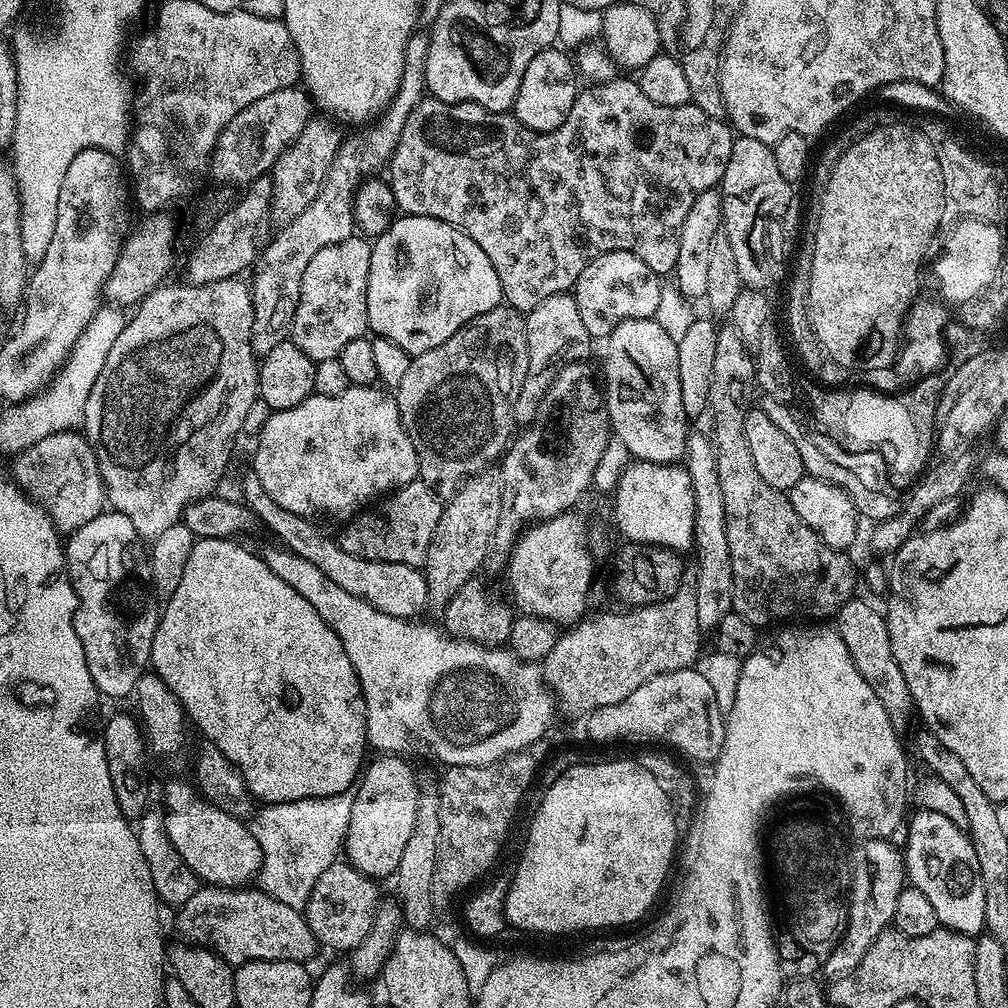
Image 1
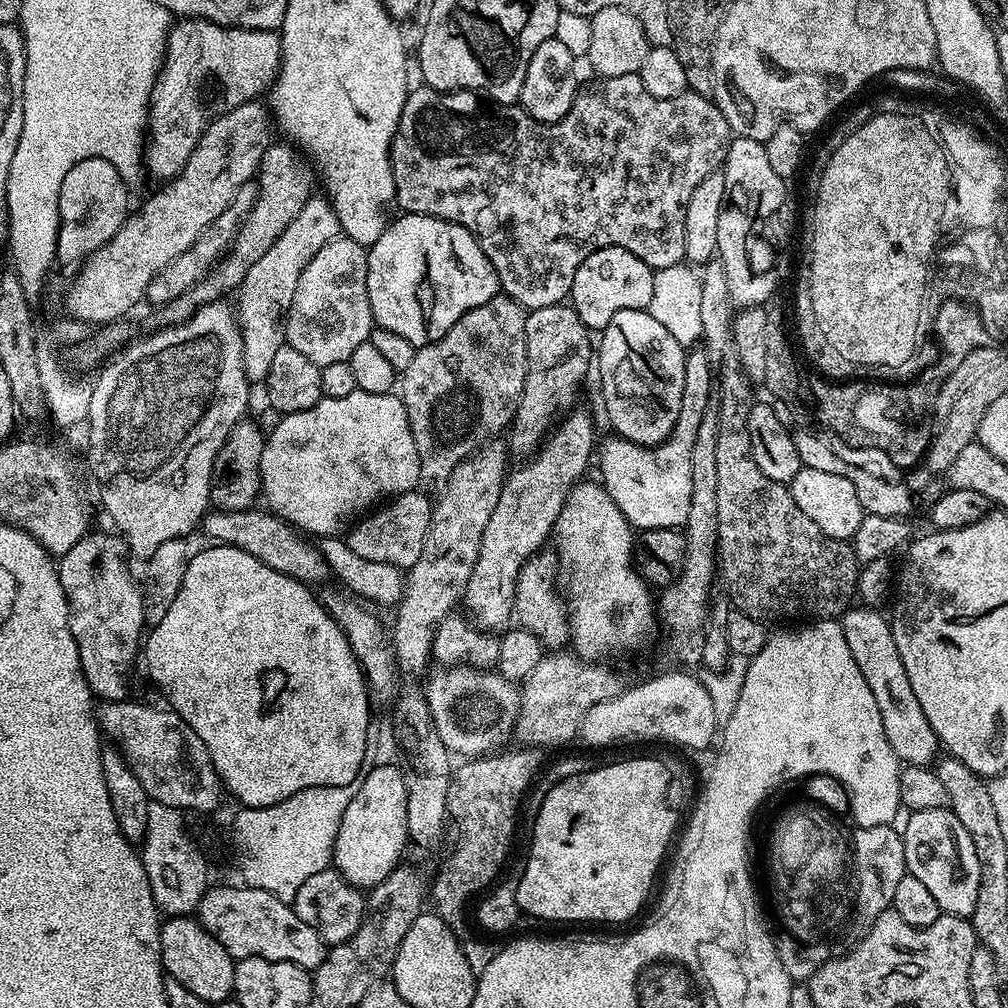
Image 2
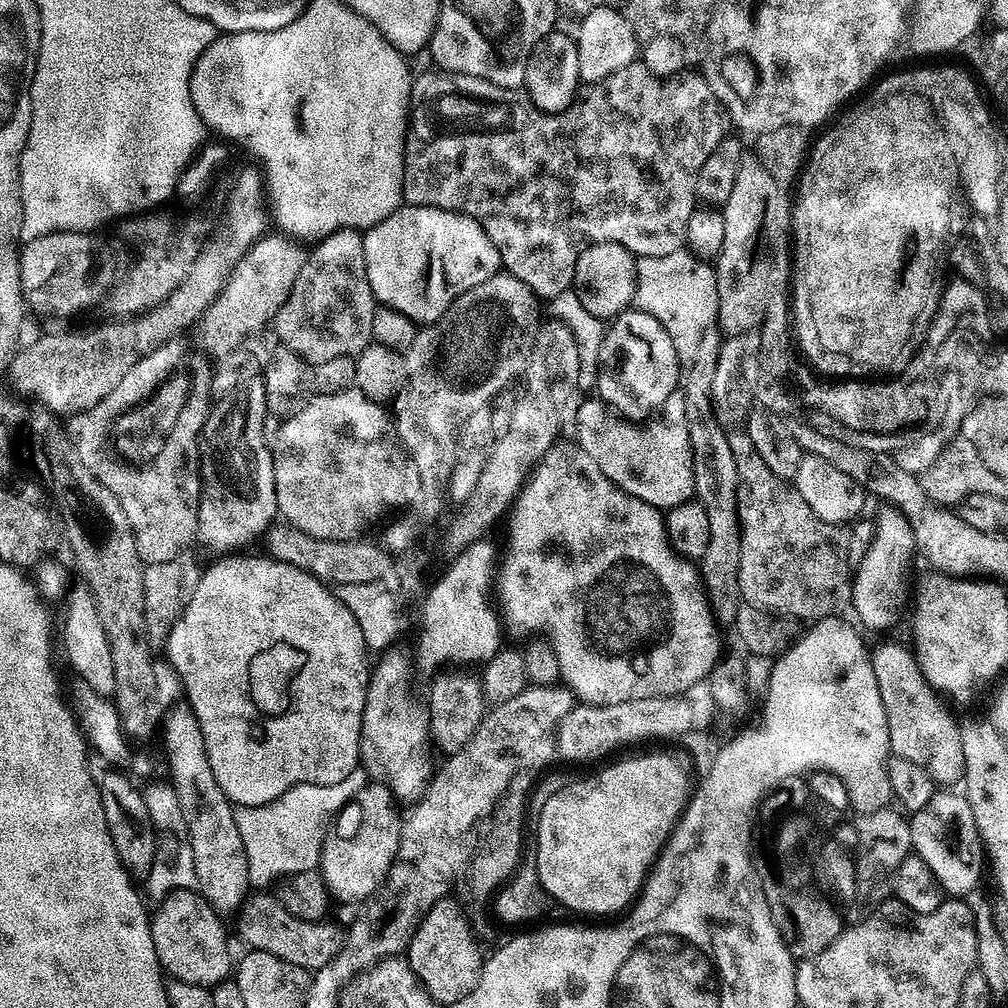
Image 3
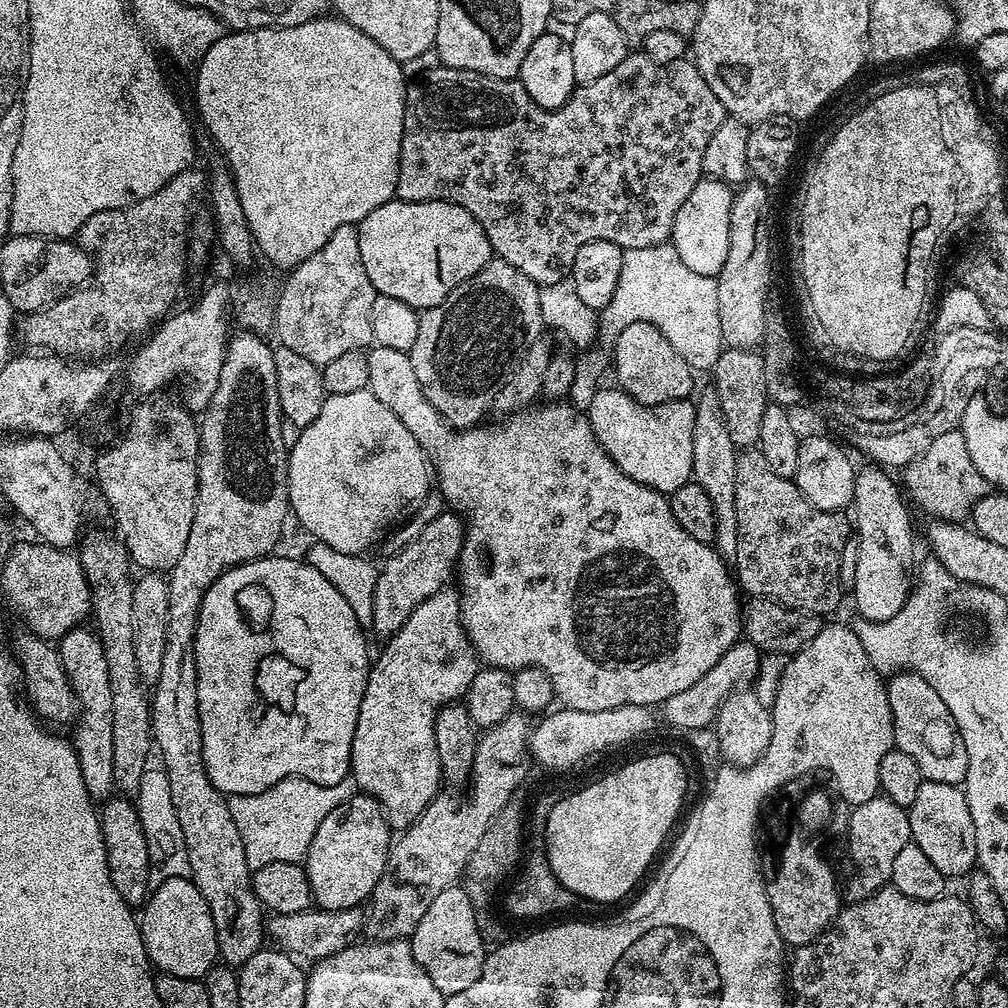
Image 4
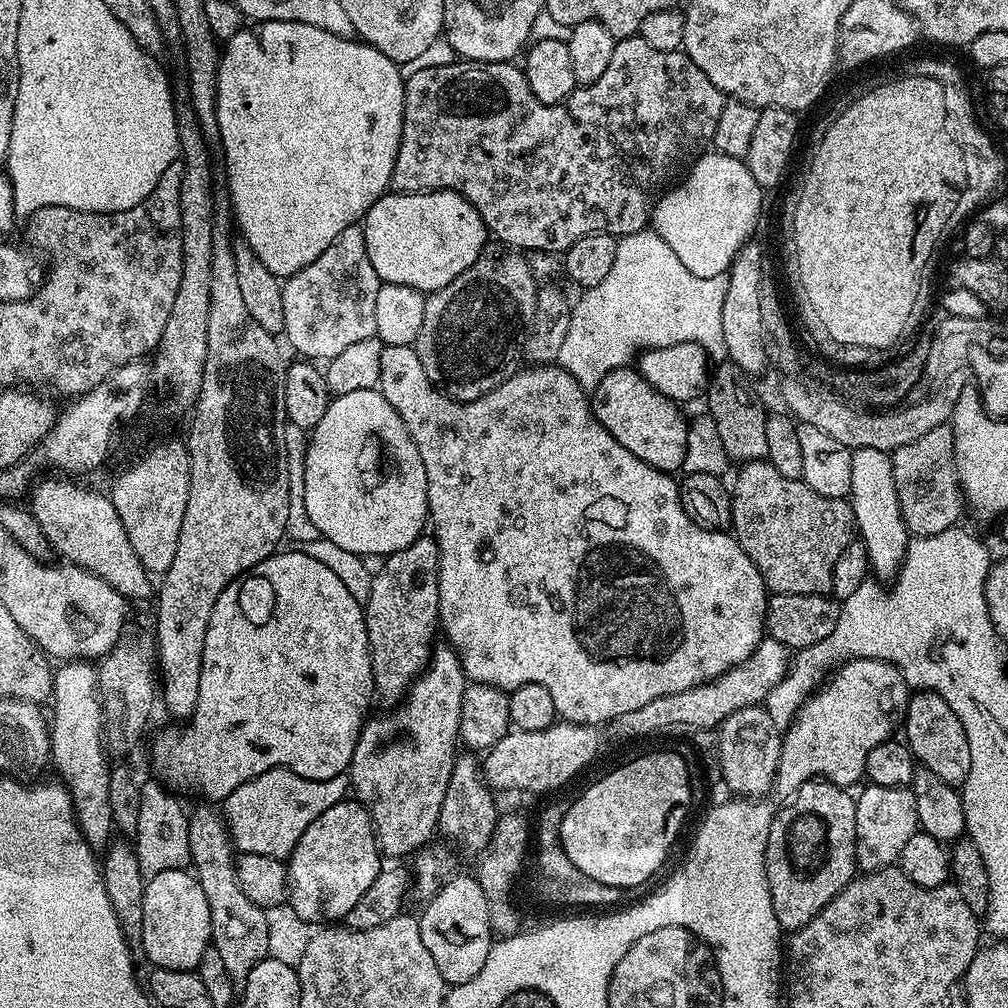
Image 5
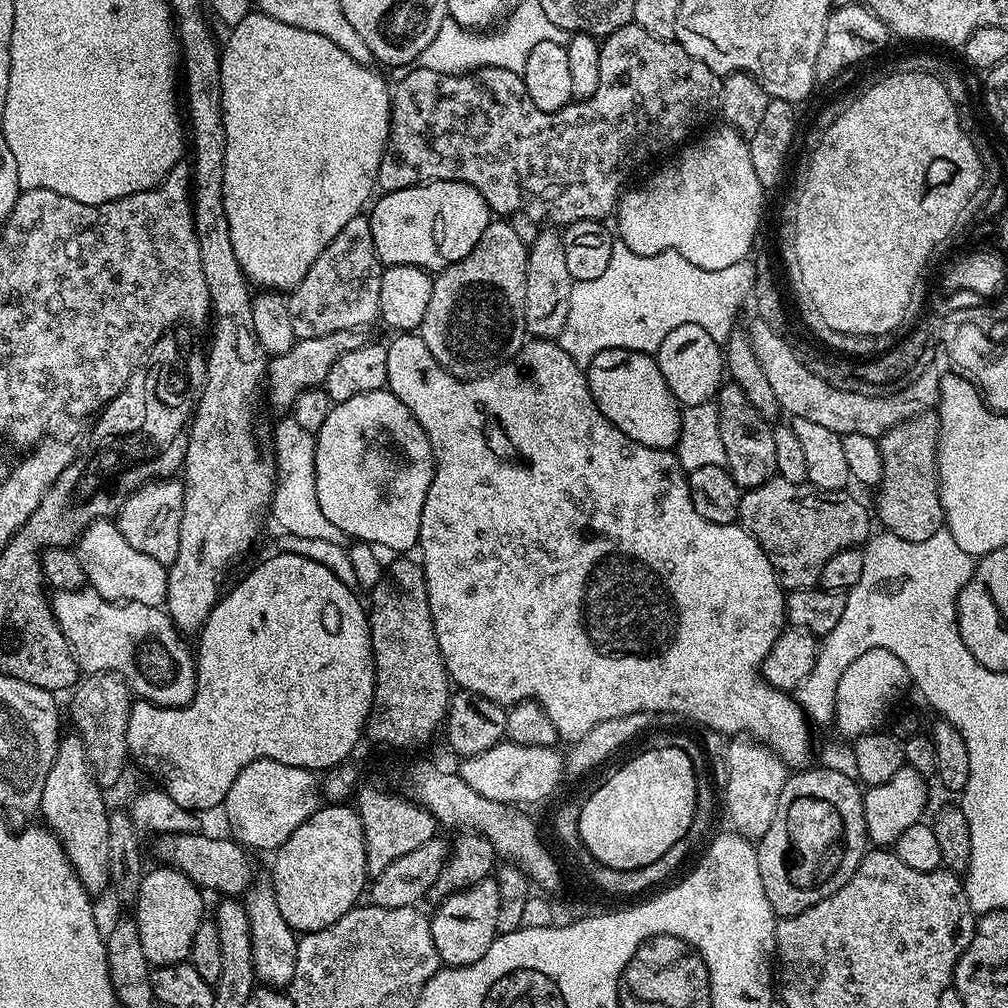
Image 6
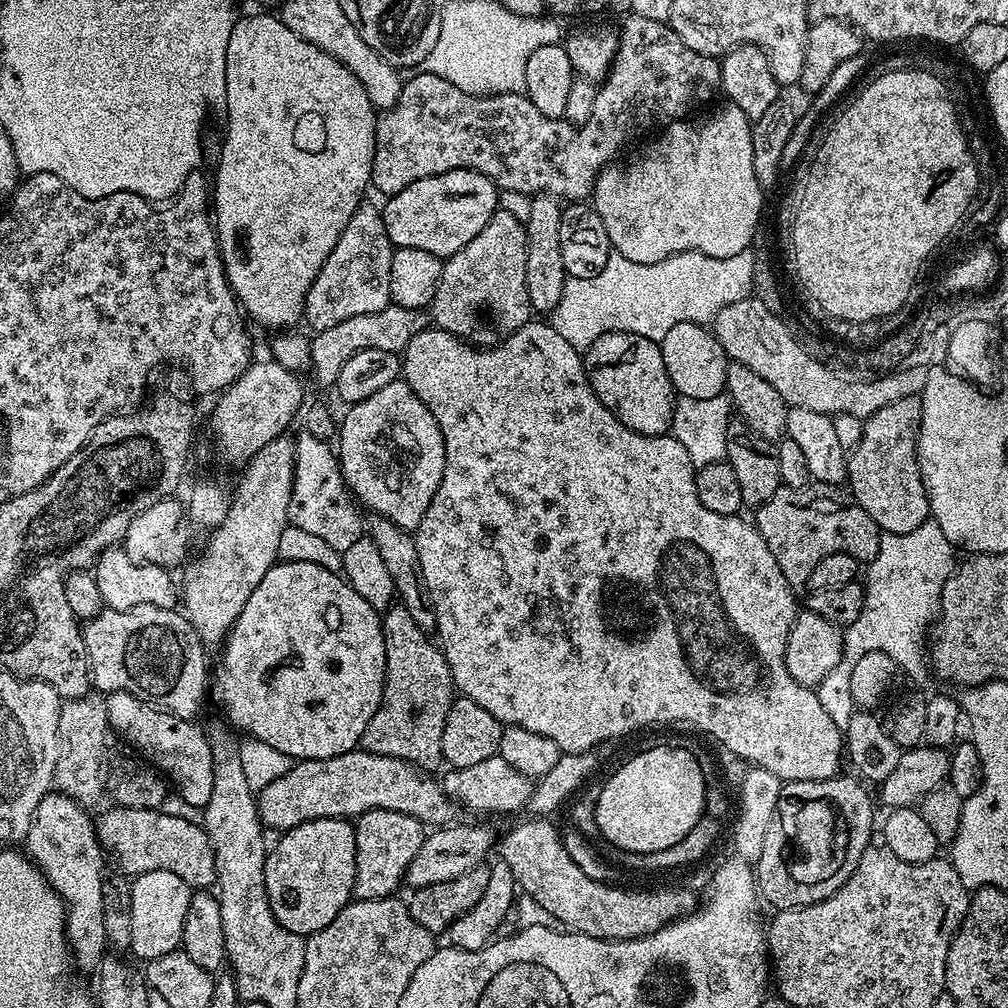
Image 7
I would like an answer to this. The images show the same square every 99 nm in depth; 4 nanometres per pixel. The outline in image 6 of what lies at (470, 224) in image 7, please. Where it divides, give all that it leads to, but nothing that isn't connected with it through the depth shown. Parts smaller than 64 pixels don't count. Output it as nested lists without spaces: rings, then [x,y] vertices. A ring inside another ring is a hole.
[[[432,180],[428,184],[410,186],[406,190],[383,193],[379,198],[380,201],[377,199],[371,205],[373,208],[372,212],[370,208],[368,221],[370,234],[374,234],[374,250],[384,266],[405,264],[423,268],[429,274],[439,274],[454,262],[466,258],[466,254],[470,254],[470,250],[478,246],[478,238],[482,238],[490,222],[490,209],[486,198],[482,198],[482,194],[478,194],[478,190],[474,190],[474,186],[466,182]]]

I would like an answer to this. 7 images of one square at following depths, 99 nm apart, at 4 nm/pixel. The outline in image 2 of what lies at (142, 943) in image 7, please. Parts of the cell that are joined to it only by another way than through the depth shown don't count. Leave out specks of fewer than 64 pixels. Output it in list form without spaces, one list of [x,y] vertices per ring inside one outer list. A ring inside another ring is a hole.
[[[191,915],[168,916],[161,923],[160,962],[171,979],[182,982],[209,1006],[219,1006],[234,993],[234,959]]]

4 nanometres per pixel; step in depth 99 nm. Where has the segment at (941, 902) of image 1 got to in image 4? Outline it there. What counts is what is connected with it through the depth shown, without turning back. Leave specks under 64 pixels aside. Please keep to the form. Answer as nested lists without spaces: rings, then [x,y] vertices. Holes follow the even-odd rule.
[[[924,779],[917,797],[906,811],[912,831],[911,843],[924,851],[926,858],[930,858],[946,878],[967,877],[977,867],[974,818],[970,818],[970,806],[964,797],[963,787]]]

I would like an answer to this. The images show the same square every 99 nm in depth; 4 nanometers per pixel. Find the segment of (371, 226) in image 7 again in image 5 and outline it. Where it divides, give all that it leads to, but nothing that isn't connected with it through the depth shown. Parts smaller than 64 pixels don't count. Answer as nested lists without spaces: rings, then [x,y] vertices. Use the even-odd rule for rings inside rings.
[[[360,224],[346,226],[346,230],[342,230],[342,234],[338,234],[338,238],[334,238],[334,242],[330,242],[330,246],[326,246],[326,250],[322,250],[322,254],[318,254],[318,258],[314,258],[314,262],[310,262],[310,266],[298,270],[283,281],[282,322],[284,323],[284,330],[282,336],[286,341],[286,344],[286,339],[288,339],[288,344],[296,351],[295,355],[297,357],[307,358],[312,362],[327,362],[333,360],[338,354],[342,354],[342,350],[346,350],[346,346],[351,346],[354,342],[362,342],[362,338],[370,338],[371,336],[376,335],[374,306],[378,303],[378,290],[380,289],[381,283],[382,281],[378,278],[374,266],[370,266],[370,254],[366,254],[366,238],[364,237],[363,227],[361,227]]]

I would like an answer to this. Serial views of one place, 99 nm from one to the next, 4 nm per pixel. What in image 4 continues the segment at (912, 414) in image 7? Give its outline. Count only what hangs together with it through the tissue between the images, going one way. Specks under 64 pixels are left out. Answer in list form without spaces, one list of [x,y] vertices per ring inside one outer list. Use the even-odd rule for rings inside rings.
[[[955,430],[942,434],[926,446],[926,450],[914,462],[902,469],[903,491],[913,505],[917,504],[932,520],[950,520],[964,522],[971,517],[974,502],[987,496],[990,485],[982,474],[978,474],[978,466],[970,462],[970,450],[966,450],[966,438]]]

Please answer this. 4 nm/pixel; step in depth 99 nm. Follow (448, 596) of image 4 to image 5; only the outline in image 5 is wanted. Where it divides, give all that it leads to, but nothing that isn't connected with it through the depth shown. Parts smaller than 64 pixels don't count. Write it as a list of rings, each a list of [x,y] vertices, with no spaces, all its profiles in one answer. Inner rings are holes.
[[[447,642],[437,643],[432,649],[427,669],[417,676],[404,699],[393,707],[396,709],[385,716],[373,715],[364,721],[352,755],[350,788],[355,799],[370,814],[376,842],[385,857],[411,857],[431,841],[428,839],[432,835],[437,835],[442,798],[446,798],[446,786],[450,782],[452,761],[458,748],[465,683],[462,662],[456,657],[456,651]]]

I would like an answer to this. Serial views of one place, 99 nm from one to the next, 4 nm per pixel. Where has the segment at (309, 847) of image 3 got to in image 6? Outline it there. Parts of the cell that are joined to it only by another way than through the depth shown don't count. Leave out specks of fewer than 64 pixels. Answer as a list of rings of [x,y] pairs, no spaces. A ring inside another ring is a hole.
[[[255,760],[234,778],[222,805],[228,811],[235,839],[249,850],[261,848],[271,853],[280,848],[306,818],[316,813],[322,804],[322,780],[309,768],[286,766],[286,762]]]

